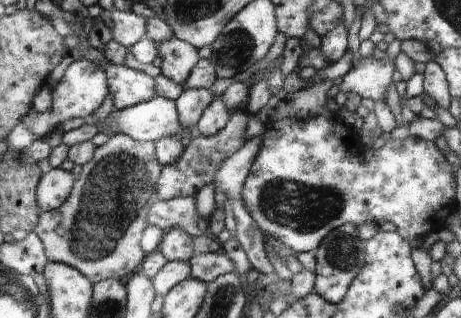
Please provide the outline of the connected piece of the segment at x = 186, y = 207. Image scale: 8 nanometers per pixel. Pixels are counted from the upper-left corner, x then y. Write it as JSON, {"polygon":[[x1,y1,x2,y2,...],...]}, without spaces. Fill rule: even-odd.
{"polygon":[[176,196,155,202,146,214,146,225,163,231,180,228,191,238,208,236,208,219,198,215,195,196]]}

